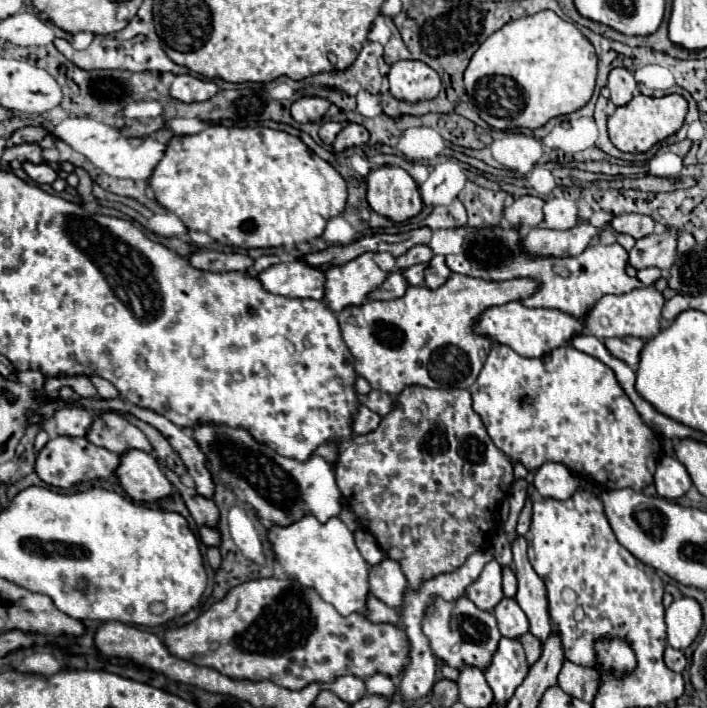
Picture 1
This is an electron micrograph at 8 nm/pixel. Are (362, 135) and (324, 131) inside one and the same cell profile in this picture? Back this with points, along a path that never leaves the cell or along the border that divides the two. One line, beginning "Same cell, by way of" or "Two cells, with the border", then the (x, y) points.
Two cells, with the border (331, 148), (332, 145), (335, 143), (335, 140), (337, 139), (339, 132), (341, 132), (342, 130), (343, 123)

